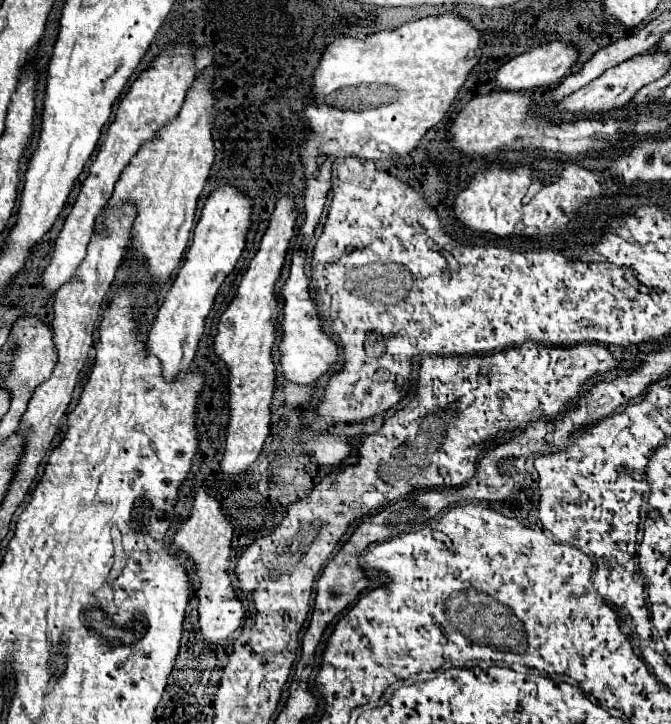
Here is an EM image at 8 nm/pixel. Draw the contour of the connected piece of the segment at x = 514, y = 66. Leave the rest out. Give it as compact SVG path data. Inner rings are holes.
M561 40L547 42L547 44L543 44L539 48L533 48L525 54L521 54L521 56L515 56L507 64L503 64L497 72L497 88L527 92L527 90L533 90L533 88L539 88L539 86L553 86L573 68L577 58L579 58L579 50L573 44L561 42Z

